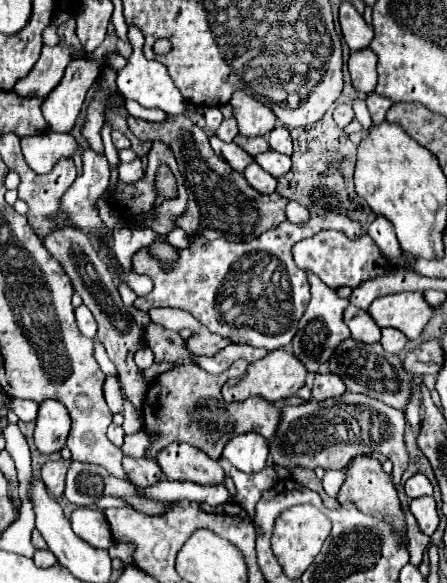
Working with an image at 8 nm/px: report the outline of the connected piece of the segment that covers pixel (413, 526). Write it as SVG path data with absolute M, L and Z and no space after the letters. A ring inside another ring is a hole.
M408 512L406 514L406 526L408 526L408 552L410 552L410 564L420 566L422 562L422 554L430 542L428 536L424 536L414 520L414 516Z

